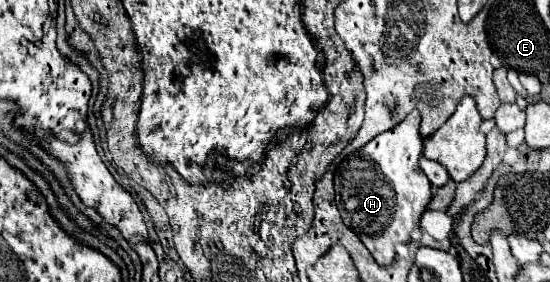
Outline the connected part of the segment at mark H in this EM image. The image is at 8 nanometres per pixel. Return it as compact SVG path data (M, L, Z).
M413 110L401 124L343 158L335 170L335 202L341 218L381 266L393 262L395 244L411 240L411 232L419 226L419 218L431 200L431 182L419 168L421 152L419 112Z

